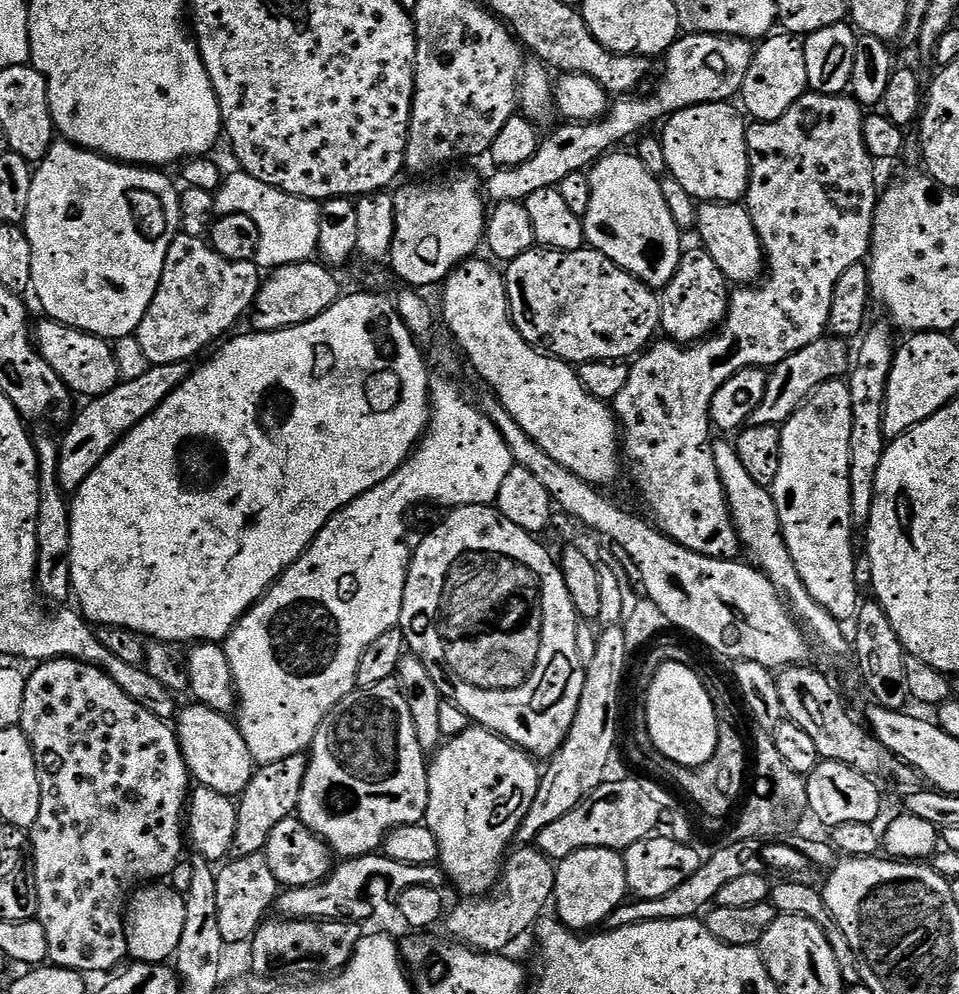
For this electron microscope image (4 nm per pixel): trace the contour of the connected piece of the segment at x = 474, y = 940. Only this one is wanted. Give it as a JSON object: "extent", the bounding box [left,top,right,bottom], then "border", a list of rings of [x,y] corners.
{"extent":[446,846,556,954],"border":[[[520,846],[507,857],[503,865],[502,887],[499,891],[479,898],[461,899],[461,904],[453,912],[451,909],[447,913],[446,925],[456,935],[453,937],[469,948],[500,954],[508,950],[519,936],[537,927],[538,921],[545,915],[544,907],[553,903],[555,895],[556,864],[552,857],[535,846]]]}

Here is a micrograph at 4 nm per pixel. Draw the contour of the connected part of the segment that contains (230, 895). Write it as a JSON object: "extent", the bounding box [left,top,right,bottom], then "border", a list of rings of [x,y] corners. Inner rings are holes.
{"extent":[216,854,282,946],"border":[[[263,854],[237,855],[229,859],[221,868],[224,869],[216,872],[216,885],[218,886],[218,926],[222,929],[222,938],[228,946],[247,945],[260,925],[269,919],[276,898],[282,891],[282,885],[274,878],[274,870],[270,870],[270,862]]]}

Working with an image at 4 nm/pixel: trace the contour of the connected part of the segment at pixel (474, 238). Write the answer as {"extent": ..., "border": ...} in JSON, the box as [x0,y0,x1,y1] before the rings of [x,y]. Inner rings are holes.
{"extent":[389,172,488,290],"border":[[[462,172],[438,182],[412,184],[395,191],[393,200],[396,230],[389,261],[403,285],[420,290],[441,285],[483,245],[488,208],[476,175]]]}

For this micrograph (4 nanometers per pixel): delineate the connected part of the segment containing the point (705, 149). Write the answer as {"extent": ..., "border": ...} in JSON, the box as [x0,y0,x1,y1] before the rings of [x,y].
{"extent":[663,102,748,204],"border":[[[728,102],[690,106],[667,117],[663,125],[667,171],[698,202],[735,204],[748,195],[748,128],[741,109],[732,106]]]}

